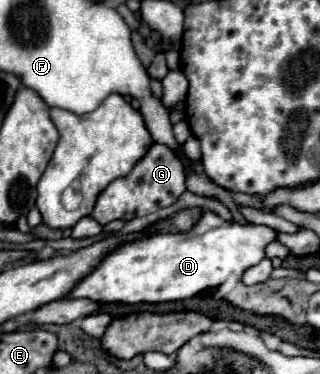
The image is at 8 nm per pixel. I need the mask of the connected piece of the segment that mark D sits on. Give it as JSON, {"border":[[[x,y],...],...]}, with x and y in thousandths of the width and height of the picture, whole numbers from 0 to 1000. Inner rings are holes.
{"border":[[[631,559],[619,591],[588,618],[525,623],[525,618],[475,618],[456,623],[419,644],[375,650],[350,671],[338,671],[313,703],[244,751],[244,762],[206,789],[206,799],[281,799],[294,810],[525,810],[525,805],[575,805],[594,799],[656,767],[688,767],[706,746],[738,741],[756,746],[763,725],[806,709],[831,676],[831,655],[863,644],[869,618],[838,602],[800,602],[800,596],[731,596],[700,591],[688,575],[675,575],[656,559]]]}

